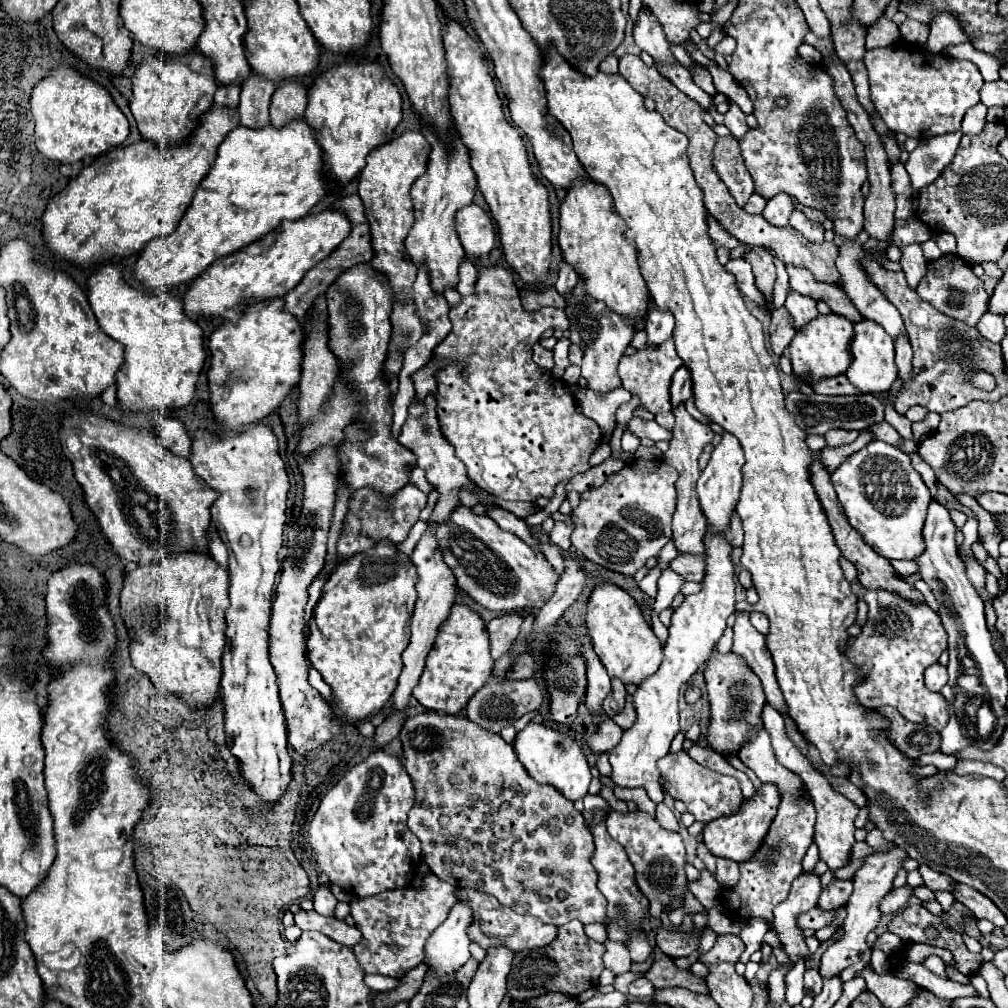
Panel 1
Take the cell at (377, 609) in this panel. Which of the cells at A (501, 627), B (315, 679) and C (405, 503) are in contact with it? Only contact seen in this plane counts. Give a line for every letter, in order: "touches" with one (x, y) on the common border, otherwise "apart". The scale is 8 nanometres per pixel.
A: apart
B: touches (321, 678)
C: touches (370, 547)

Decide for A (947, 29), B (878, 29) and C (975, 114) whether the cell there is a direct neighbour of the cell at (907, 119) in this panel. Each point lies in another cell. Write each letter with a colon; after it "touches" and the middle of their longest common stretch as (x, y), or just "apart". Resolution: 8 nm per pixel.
A: touches (931, 51)
B: touches (884, 46)
C: touches (965, 114)

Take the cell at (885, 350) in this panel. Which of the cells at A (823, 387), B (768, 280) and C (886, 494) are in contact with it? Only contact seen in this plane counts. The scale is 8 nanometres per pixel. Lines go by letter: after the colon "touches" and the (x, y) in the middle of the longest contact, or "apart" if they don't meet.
A: touches (851, 383)
B: apart
C: apart

